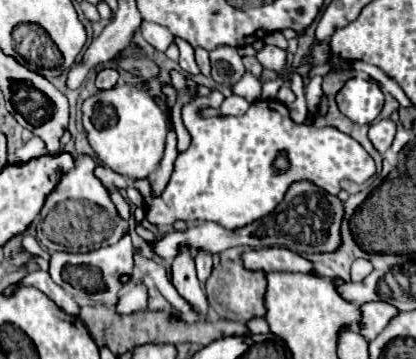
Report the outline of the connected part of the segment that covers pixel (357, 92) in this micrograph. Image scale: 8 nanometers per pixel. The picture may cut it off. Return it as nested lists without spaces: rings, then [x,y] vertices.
[[[360,77],[350,78],[336,94],[336,104],[338,110],[348,118],[374,122],[382,110],[384,94],[376,82],[368,82]]]

